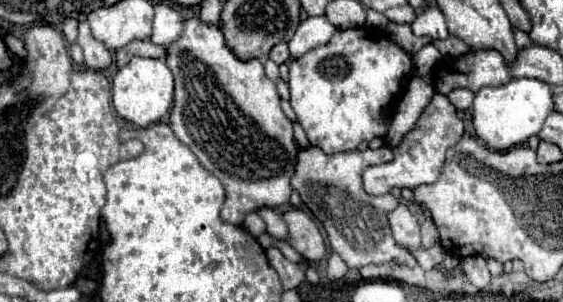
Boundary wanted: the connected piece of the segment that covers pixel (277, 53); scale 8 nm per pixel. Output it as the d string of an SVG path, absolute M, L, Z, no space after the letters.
M280 43L280 45L276 45L272 51L270 51L270 55L268 55L276 65L282 65L282 63L286 63L288 59L290 59L290 53L288 53L288 45L286 43Z

